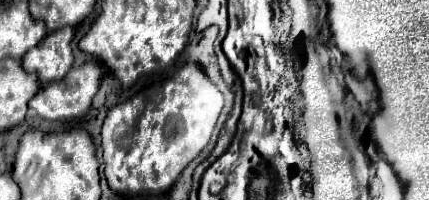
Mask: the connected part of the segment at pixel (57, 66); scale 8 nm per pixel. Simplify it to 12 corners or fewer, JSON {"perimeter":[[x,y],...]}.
{"perimeter":[[73,27],[47,33],[23,67],[41,83],[73,65]]}

